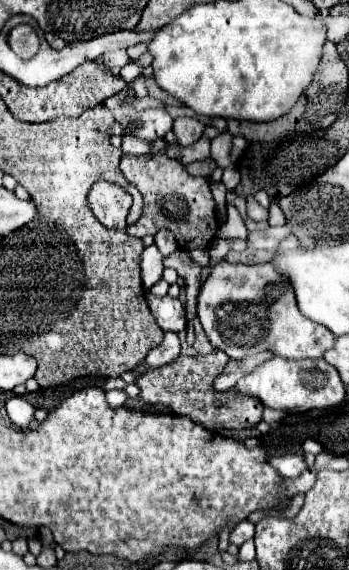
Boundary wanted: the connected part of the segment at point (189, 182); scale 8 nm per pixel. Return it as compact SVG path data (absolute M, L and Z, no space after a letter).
M164 153L152 157L122 157L120 169L144 197L144 209L138 223L126 227L130 235L144 237L154 235L158 229L170 229L176 235L178 245L186 251L208 249L212 245L218 231L218 217L206 177L188 175L176 159L170 159Z

